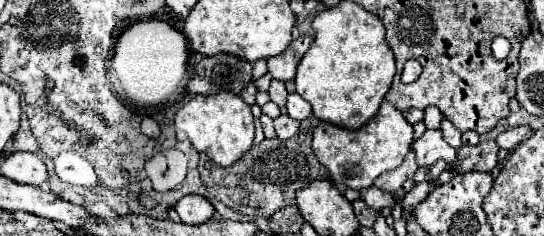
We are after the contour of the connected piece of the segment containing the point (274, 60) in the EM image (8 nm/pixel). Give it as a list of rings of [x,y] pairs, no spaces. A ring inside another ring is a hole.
[[[300,35],[296,41],[292,41],[288,45],[288,49],[284,53],[280,53],[278,57],[268,57],[268,73],[272,75],[272,79],[278,81],[292,81],[296,77],[296,67],[300,63],[300,59],[304,57],[304,53],[310,49],[312,45],[312,37],[308,35]]]

